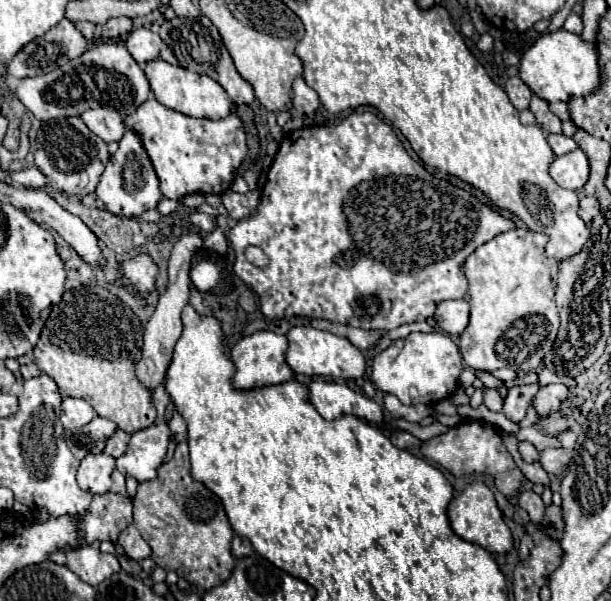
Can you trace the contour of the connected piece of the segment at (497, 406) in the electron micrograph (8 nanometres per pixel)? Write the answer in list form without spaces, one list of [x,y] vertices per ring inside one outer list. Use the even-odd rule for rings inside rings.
[[[493,388],[493,390],[485,390],[485,406],[493,412],[501,412],[501,406],[503,406],[503,400],[499,396],[499,392]]]

